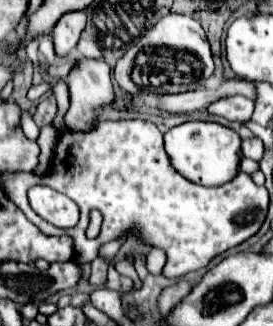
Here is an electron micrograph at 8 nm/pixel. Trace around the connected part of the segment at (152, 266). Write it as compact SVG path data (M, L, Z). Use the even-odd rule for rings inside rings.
M152 248L147 254L147 269L150 274L160 274L165 263L166 255L161 249Z

